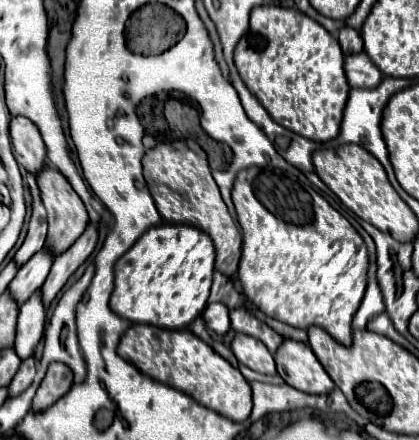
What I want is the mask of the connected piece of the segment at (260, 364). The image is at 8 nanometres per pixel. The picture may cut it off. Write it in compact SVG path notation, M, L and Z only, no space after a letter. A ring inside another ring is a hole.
M238 333L232 341L232 353L236 355L236 359L240 363L250 367L252 371L266 373L266 375L276 373L276 363L274 363L272 353L268 351L268 347L250 335Z

